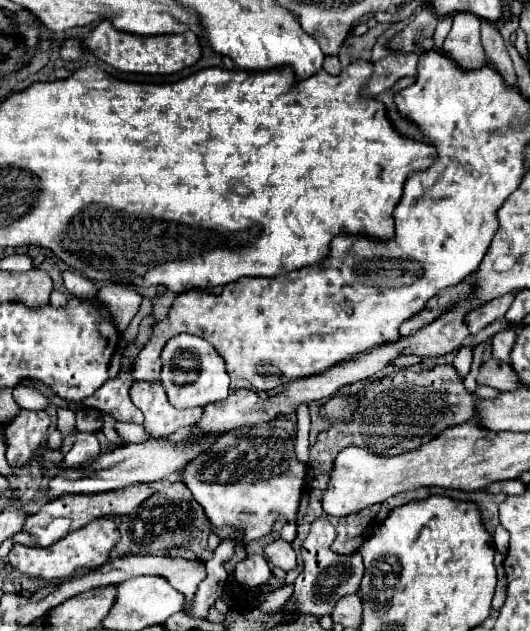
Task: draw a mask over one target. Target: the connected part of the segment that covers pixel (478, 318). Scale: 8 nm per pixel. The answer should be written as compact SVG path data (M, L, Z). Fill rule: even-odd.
M506 293L506 295L494 299L494 301L486 303L486 305L482 305L482 307L474 309L472 313L468 313L466 321L468 321L470 333L478 333L480 329L484 329L484 327L486 327L488 323L492 323L494 319L504 317L512 301L514 301L514 293Z

